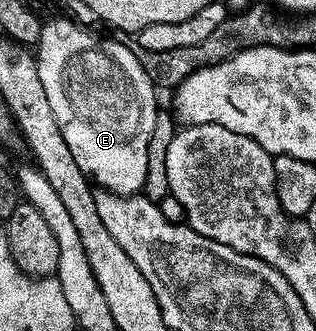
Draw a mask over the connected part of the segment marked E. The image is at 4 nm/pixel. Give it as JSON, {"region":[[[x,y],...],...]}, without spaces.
{"region":[[[52,20],[43,25],[40,40],[34,45],[34,55],[38,66],[38,78],[42,78],[42,90],[46,90],[46,98],[50,101],[50,110],[54,110],[54,118],[60,127],[62,138],[66,138],[66,146],[70,146],[70,154],[74,154],[74,162],[78,162],[78,170],[82,170],[85,176],[97,189],[112,193],[113,196],[135,196],[141,191],[146,182],[147,147],[155,134],[158,125],[156,119],[156,92],[157,85],[146,74],[140,59],[124,44],[116,40],[99,40],[92,32],[87,32],[80,24],[72,20]]]}

